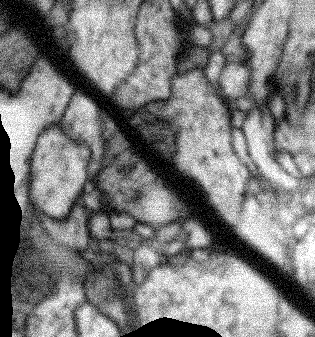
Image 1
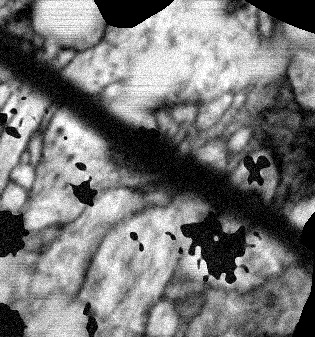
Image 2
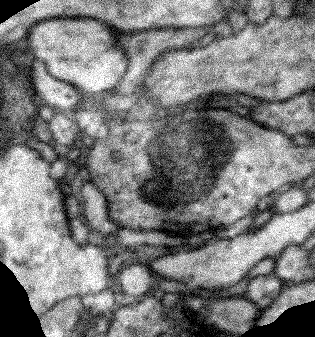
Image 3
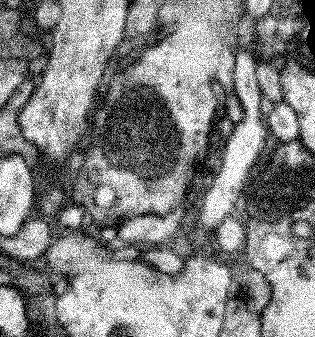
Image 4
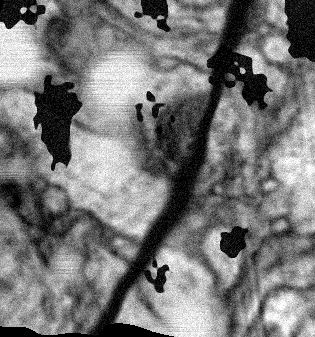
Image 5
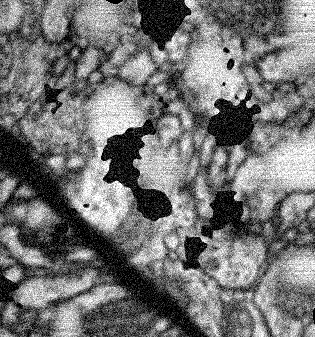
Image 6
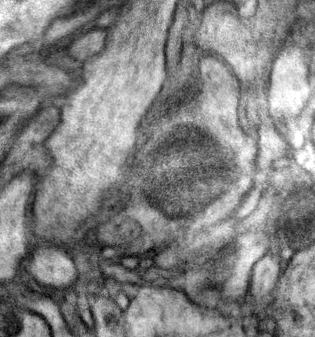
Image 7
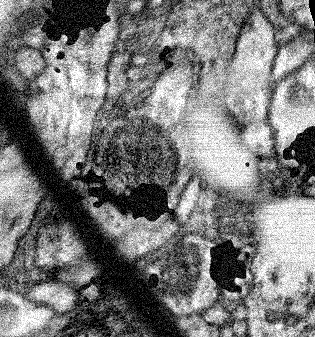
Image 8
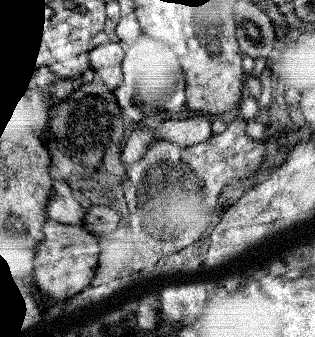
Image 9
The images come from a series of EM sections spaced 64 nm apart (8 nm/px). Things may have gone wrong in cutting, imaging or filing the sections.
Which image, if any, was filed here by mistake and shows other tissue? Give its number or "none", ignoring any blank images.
6

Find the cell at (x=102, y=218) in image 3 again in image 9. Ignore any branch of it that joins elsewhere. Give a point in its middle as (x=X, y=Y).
(x=182, y=132)

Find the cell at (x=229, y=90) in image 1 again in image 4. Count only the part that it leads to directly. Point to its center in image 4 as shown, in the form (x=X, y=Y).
(x=226, y=61)

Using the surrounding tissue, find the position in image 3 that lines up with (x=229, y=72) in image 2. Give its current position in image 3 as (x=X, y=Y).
(x=19, y=167)

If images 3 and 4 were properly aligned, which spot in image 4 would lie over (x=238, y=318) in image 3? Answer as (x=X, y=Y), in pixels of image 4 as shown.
(x=300, y=159)

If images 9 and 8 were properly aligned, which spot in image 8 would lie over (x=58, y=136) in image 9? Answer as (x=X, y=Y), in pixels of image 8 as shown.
(x=272, y=184)

